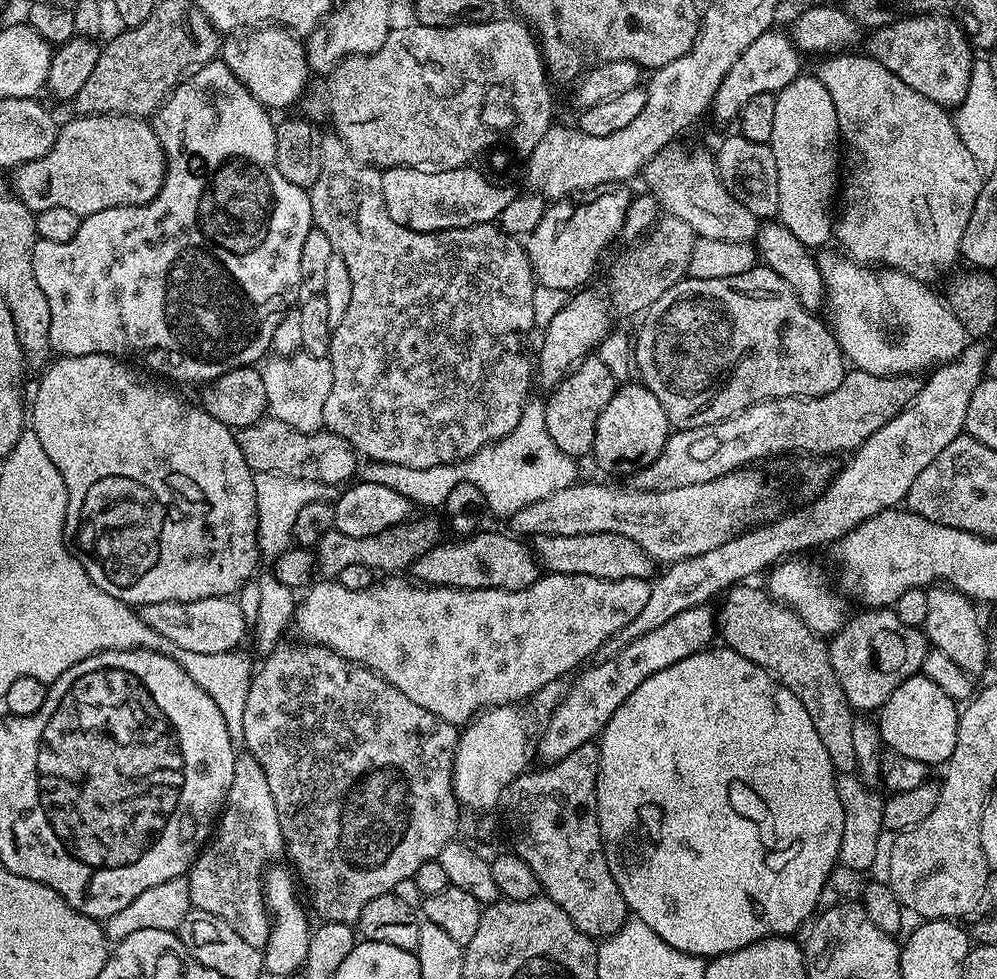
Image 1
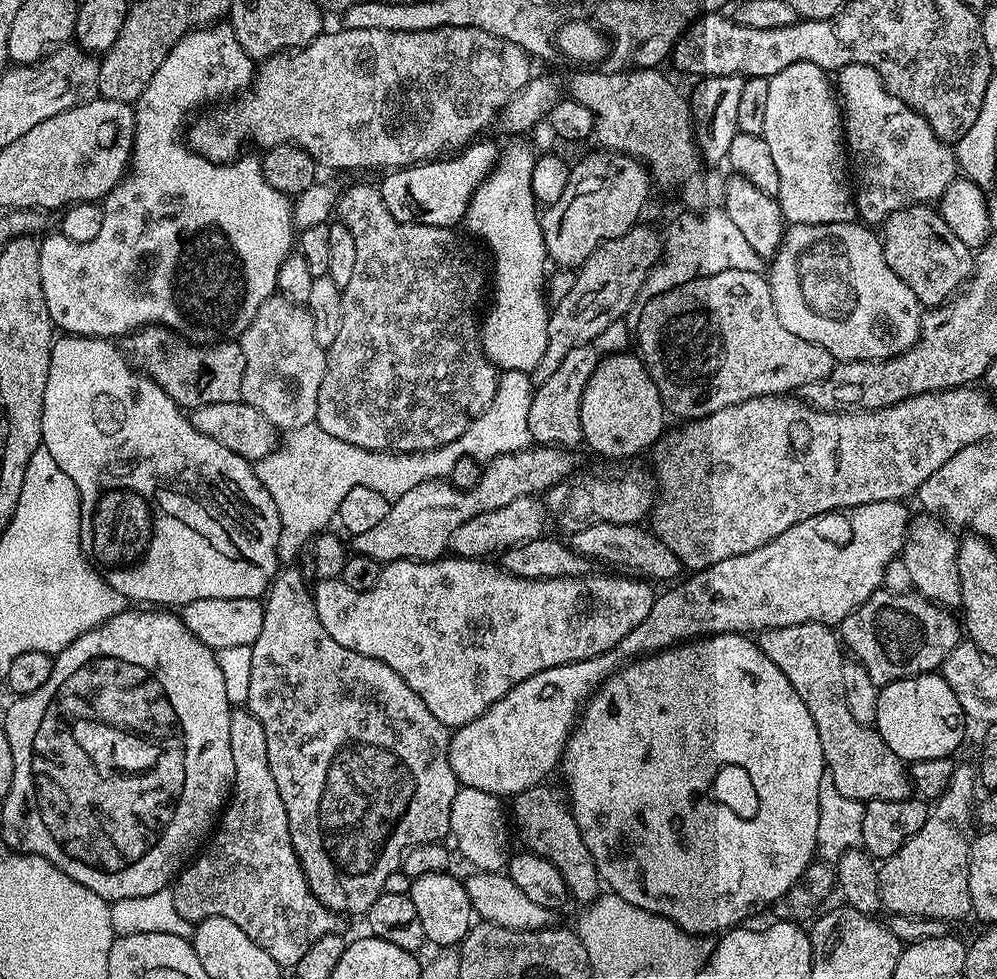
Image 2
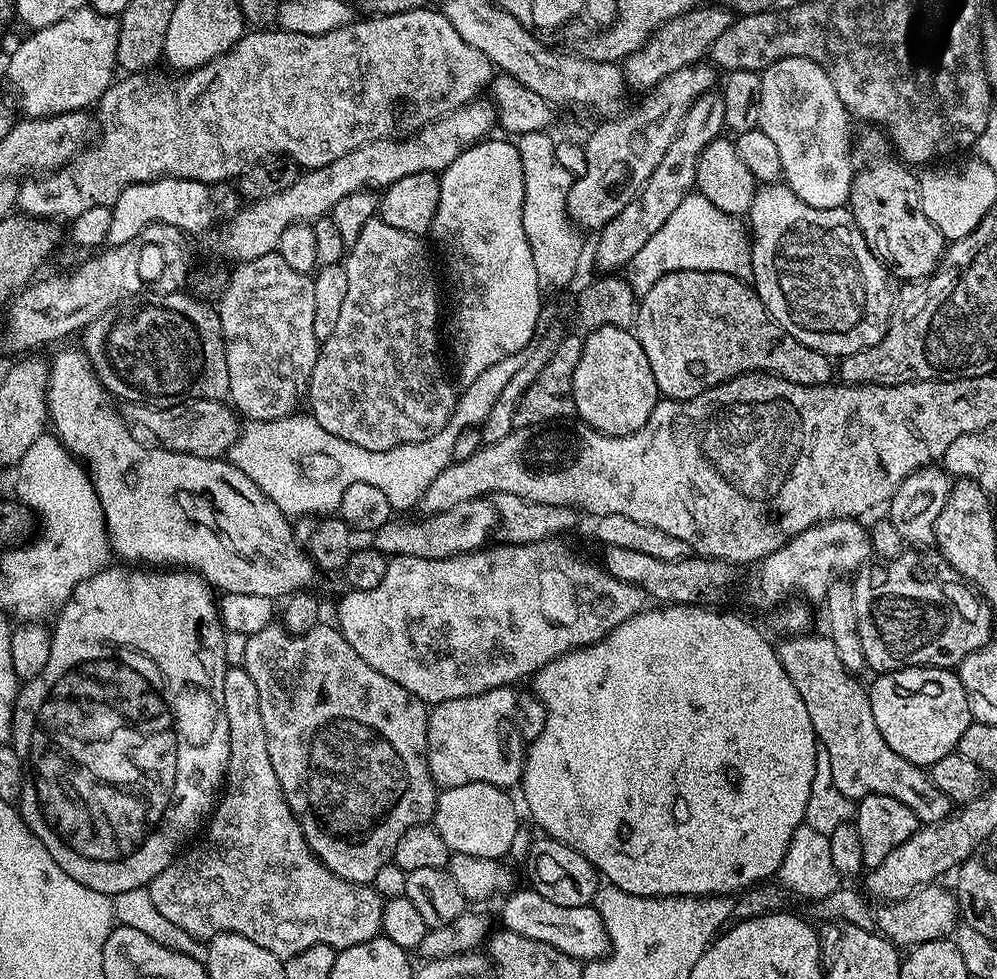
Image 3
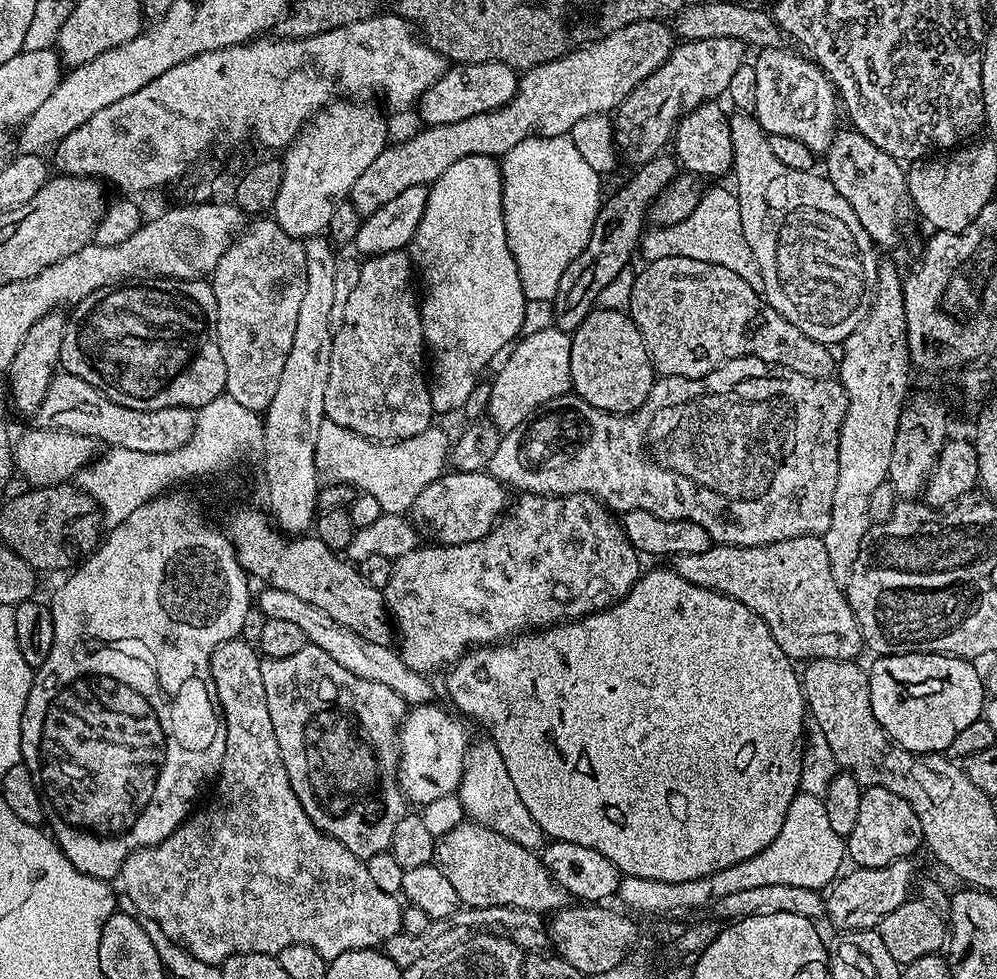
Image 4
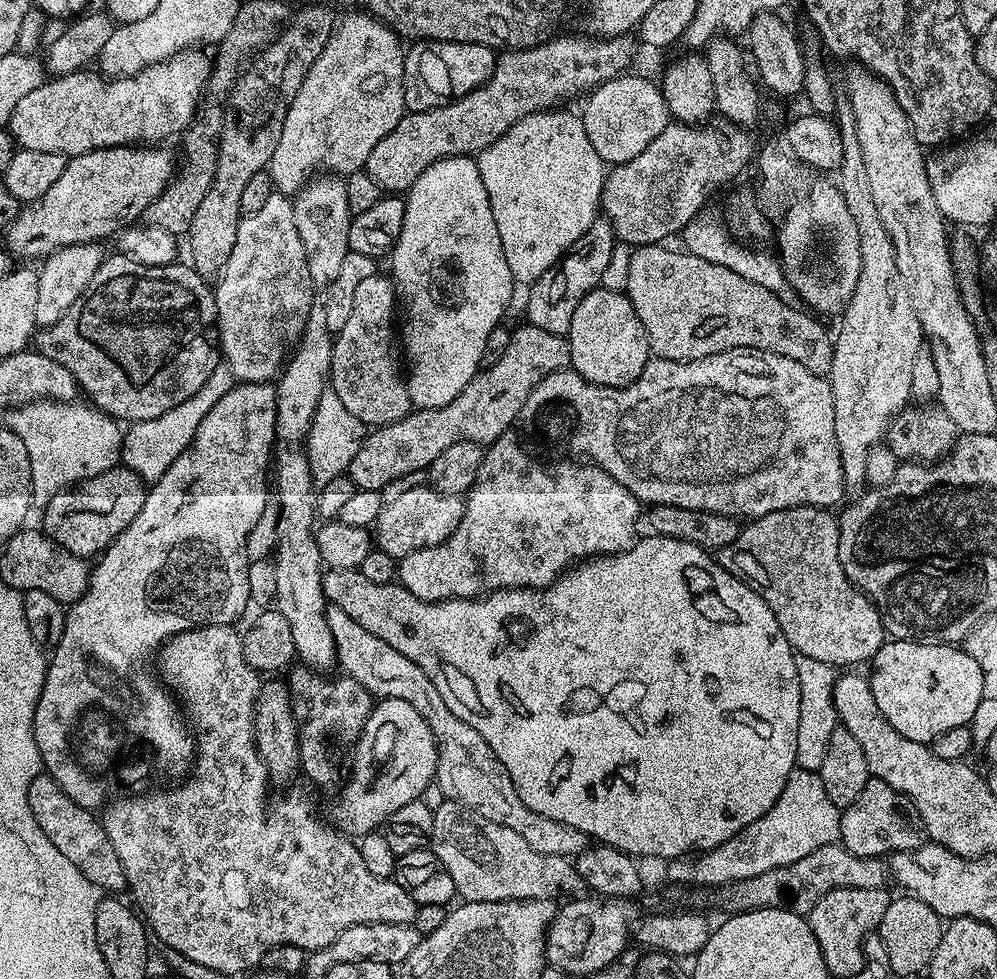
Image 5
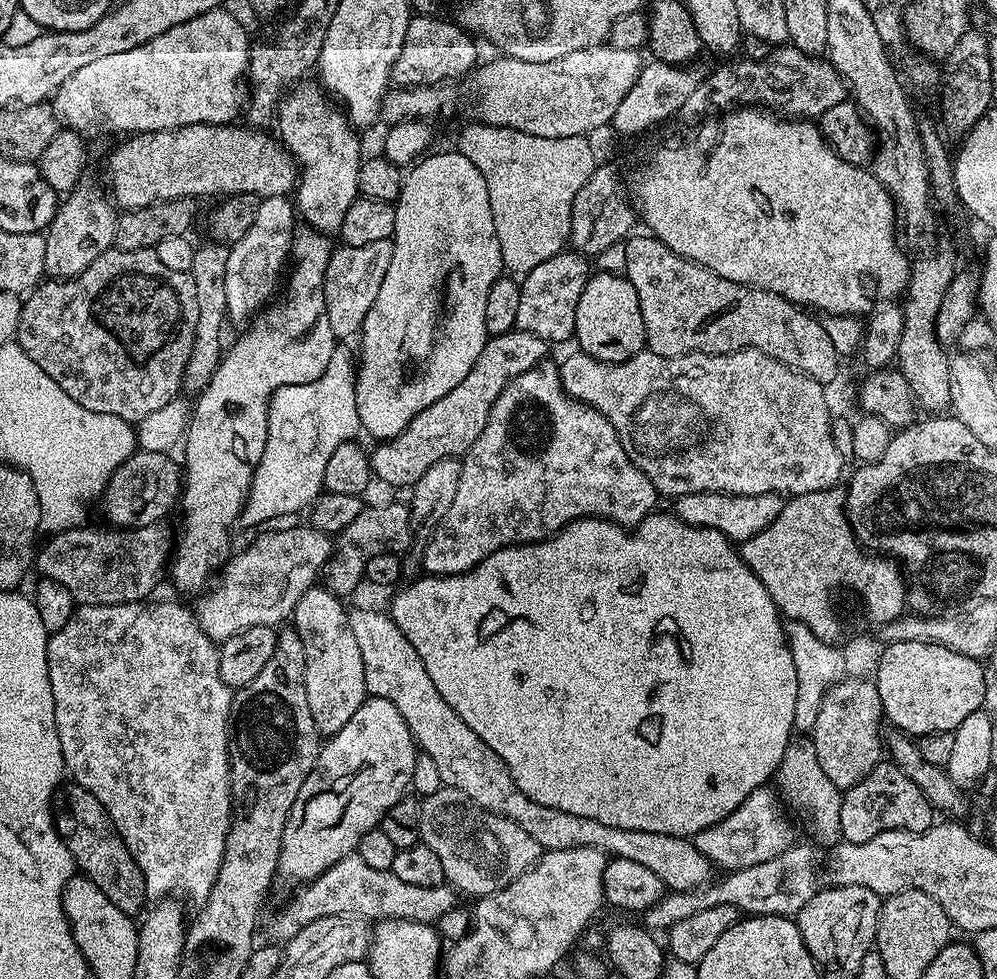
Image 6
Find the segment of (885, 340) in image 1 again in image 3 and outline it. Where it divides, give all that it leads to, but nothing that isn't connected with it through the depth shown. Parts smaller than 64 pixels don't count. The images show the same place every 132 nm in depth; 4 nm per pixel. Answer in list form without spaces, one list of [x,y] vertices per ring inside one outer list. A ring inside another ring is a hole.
[[[783,182],[760,184],[754,194],[754,202],[746,214],[746,224],[750,229],[753,260],[753,274],[750,283],[756,289],[758,298],[764,304],[764,309],[768,311],[768,315],[786,330],[786,334],[790,334],[798,342],[818,350],[823,356],[829,358],[853,356],[862,350],[878,346],[878,342],[882,342],[882,338],[888,329],[888,319],[892,317],[894,287],[892,288],[891,282],[888,281],[888,278],[890,279],[889,269],[881,263],[879,257],[867,244],[862,230],[855,224],[852,213],[849,212],[847,207],[818,210],[818,206],[806,206],[806,202],[802,202],[802,198],[798,198],[798,194],[794,194],[794,190],[790,190],[787,184]]]

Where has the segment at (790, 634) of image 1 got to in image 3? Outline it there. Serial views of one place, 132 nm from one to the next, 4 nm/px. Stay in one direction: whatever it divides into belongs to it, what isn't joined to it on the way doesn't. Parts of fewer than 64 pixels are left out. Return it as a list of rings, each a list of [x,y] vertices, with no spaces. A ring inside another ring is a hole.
[[[801,634],[781,639],[781,644],[777,643],[775,650],[786,674],[790,674],[790,682],[798,686],[798,694],[802,694],[802,702],[806,702],[806,714],[810,714],[819,747],[830,754],[830,774],[834,774],[834,786],[838,786],[838,790],[842,790],[842,794],[854,802],[863,800],[865,796],[898,798],[902,806],[910,806],[910,810],[914,810],[921,825],[947,820],[954,808],[953,800],[946,798],[946,794],[934,786],[931,775],[921,765],[906,762],[902,754],[894,754],[894,750],[886,746],[886,738],[882,738],[882,730],[878,730],[878,722],[874,722],[874,710],[870,706],[865,685],[860,685],[856,681],[859,679],[848,672],[846,666],[842,666],[842,658],[838,658],[834,642],[827,634],[812,635]]]

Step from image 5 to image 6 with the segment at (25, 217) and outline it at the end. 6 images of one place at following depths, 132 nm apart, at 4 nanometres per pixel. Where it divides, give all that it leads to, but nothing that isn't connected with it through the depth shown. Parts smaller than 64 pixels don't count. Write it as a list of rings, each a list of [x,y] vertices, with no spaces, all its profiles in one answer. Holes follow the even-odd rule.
[[[239,123],[231,124],[191,124],[182,128],[167,128],[161,132],[142,132],[132,134],[127,137],[125,144],[120,144],[112,152],[112,157],[108,160],[108,180],[112,183],[111,199],[115,207],[120,210],[131,210],[134,208],[150,208],[159,206],[166,200],[187,200],[189,198],[201,198],[200,196],[251,196],[263,198],[266,196],[288,196],[296,187],[298,179],[298,165],[291,152],[284,147],[283,143],[275,135],[267,136],[264,132],[259,132],[256,128],[239,128]]]

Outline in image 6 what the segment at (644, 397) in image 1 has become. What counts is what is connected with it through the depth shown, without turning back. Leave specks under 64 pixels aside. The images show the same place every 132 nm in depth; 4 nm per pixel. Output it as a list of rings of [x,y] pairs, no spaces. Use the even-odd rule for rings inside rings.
[[[593,271],[582,290],[582,298],[578,298],[576,311],[576,335],[574,337],[579,351],[590,354],[604,362],[617,364],[626,361],[634,354],[645,351],[644,323],[642,322],[642,306],[638,306],[638,294],[627,276],[619,272]]]

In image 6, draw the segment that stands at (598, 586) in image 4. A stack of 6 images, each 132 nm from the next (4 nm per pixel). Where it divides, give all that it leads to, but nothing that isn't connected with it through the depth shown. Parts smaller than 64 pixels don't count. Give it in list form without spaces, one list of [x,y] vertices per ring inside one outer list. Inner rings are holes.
[[[541,362],[537,364],[535,368],[518,374],[506,385],[492,404],[490,418],[486,422],[482,434],[478,434],[478,438],[469,446],[467,452],[463,453],[460,460],[462,478],[458,478],[458,494],[450,502],[450,510],[446,510],[446,514],[440,519],[440,523],[436,525],[434,531],[429,535],[433,536],[429,538],[428,545],[424,548],[423,571],[425,573],[434,576],[453,576],[454,574],[469,572],[471,568],[478,566],[487,556],[494,554],[499,548],[508,548],[512,544],[534,544],[541,540],[546,540],[549,536],[559,532],[561,528],[565,528],[570,522],[582,520],[585,516],[610,520],[613,524],[619,524],[621,528],[631,530],[652,515],[657,507],[658,493],[654,482],[643,467],[639,468],[628,457],[629,449],[626,447],[622,437],[616,433],[616,427],[597,408],[591,408],[591,406],[583,404],[580,400],[572,399],[562,386],[559,367],[555,363],[548,363]]]

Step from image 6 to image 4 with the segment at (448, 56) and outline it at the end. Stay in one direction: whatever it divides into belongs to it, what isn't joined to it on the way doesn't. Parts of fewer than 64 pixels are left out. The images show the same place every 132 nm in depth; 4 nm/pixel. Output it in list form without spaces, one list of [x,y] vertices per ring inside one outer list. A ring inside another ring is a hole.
[[[502,62],[453,63],[419,98],[418,109],[425,125],[462,122],[462,118],[474,118],[474,114],[486,114],[506,106],[516,97],[517,69]]]

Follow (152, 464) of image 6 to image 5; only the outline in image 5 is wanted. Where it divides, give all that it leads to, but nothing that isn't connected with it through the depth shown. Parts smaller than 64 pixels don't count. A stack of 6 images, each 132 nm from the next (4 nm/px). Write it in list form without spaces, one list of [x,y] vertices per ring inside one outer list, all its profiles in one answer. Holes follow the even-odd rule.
[[[117,466],[98,474],[89,480],[81,480],[71,490],[55,496],[43,507],[44,525],[42,531],[49,540],[60,544],[75,556],[95,557],[118,538],[138,518],[138,510],[148,497],[145,481],[138,473],[123,466]]]

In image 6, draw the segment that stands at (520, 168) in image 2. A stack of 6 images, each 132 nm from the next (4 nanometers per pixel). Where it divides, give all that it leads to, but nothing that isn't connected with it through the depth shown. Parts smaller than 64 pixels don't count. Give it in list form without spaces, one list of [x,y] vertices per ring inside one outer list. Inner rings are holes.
[[[458,150],[451,151],[433,151],[407,169],[400,199],[394,204],[396,217],[391,239],[394,255],[358,333],[360,352],[358,348],[354,381],[358,418],[361,429],[368,431],[376,442],[392,440],[426,406],[438,402],[442,394],[450,394],[470,374],[470,366],[478,362],[478,354],[482,354],[482,346],[488,341],[487,292],[501,277],[504,259],[494,230],[486,178],[482,178],[470,158]]]

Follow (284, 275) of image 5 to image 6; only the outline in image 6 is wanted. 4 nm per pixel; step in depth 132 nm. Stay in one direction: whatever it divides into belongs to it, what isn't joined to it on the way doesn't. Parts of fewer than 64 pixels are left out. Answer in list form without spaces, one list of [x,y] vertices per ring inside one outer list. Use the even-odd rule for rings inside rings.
[[[266,196],[256,204],[254,222],[246,234],[236,244],[228,248],[226,258],[226,306],[228,307],[228,320],[231,323],[243,325],[251,321],[252,317],[271,299],[272,290],[276,286],[276,279],[285,271],[290,260],[290,249],[294,235],[294,204],[288,196]]]

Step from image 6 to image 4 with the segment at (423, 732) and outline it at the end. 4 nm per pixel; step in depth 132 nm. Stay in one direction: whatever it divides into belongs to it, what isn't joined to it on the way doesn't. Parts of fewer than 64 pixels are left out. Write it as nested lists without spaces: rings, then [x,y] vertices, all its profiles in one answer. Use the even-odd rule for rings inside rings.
[[[261,587],[260,597],[255,597],[254,604],[260,607],[261,617],[264,620],[278,619],[279,621],[292,622],[294,626],[302,630],[307,643],[318,646],[318,650],[326,650],[338,666],[350,670],[350,674],[358,674],[358,678],[370,678],[370,682],[382,682],[382,686],[390,686],[394,694],[404,699],[405,705],[415,706],[418,704],[433,703],[432,684],[427,675],[422,672],[410,670],[406,662],[402,662],[399,653],[387,644],[370,642],[350,629],[343,628],[330,614],[318,610],[318,606],[310,606],[310,602],[302,602],[302,598],[295,597],[288,590]],[[486,738],[482,742],[482,744],[473,743],[469,747],[468,759],[464,761],[464,773],[458,789],[463,815],[469,821],[510,838],[510,842],[518,842],[518,846],[533,850],[543,849],[546,837],[542,826],[538,826],[530,810],[522,806],[518,790],[514,790],[514,782],[510,782],[510,774],[506,774],[506,762],[502,762],[502,754],[498,754],[491,740]]]

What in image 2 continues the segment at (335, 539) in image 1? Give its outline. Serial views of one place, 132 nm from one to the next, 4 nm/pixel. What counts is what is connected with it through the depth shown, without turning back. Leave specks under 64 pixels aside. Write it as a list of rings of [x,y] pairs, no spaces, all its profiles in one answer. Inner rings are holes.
[[[529,446],[521,452],[495,456],[483,465],[483,472],[472,489],[456,489],[447,479],[427,480],[391,501],[386,518],[366,530],[366,534],[351,537],[350,548],[355,555],[369,556],[381,565],[392,560],[438,560],[445,555],[454,530],[462,522],[470,522],[478,514],[498,510],[519,496],[543,494],[573,475],[571,451],[555,446]]]

